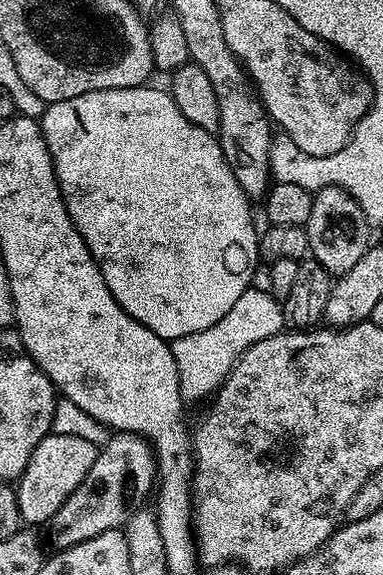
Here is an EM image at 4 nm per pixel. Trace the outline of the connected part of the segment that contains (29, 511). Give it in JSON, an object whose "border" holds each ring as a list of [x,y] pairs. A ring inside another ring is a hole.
{"border":[[[53,433],[45,435],[32,449],[32,457],[28,457],[28,465],[24,473],[16,480],[16,494],[18,496],[18,518],[23,524],[49,524],[50,518],[62,506],[68,497],[88,477],[88,469],[92,469],[92,461],[96,461],[100,447],[92,441],[84,441],[84,437],[64,437]]]}

